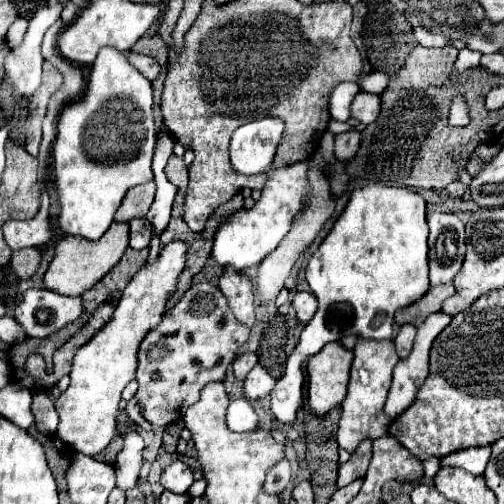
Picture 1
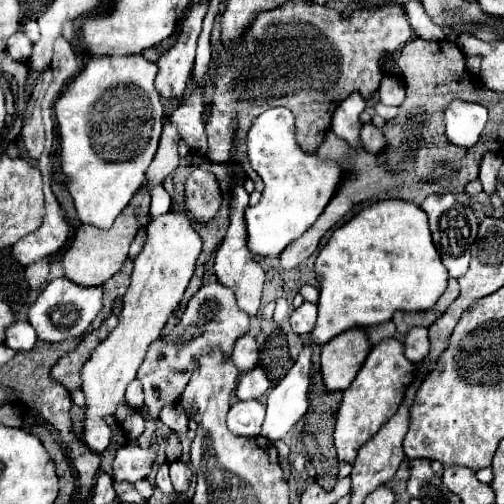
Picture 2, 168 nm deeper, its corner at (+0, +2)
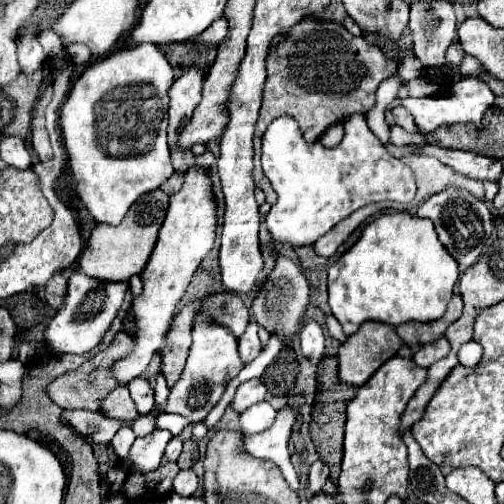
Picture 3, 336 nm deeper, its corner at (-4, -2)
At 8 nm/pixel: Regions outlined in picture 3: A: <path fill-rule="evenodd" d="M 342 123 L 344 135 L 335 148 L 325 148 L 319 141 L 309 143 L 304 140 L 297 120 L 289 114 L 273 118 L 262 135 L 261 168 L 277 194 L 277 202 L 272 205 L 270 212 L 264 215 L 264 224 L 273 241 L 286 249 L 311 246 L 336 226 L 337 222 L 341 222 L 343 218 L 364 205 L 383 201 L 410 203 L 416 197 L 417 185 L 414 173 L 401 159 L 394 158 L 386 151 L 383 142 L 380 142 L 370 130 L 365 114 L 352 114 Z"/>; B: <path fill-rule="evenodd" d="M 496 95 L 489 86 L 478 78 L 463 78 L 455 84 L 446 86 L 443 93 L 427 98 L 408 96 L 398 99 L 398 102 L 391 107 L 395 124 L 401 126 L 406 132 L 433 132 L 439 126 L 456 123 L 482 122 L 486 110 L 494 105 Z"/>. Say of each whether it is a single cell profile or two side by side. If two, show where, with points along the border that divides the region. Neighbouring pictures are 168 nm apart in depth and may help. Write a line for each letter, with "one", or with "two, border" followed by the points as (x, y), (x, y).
A: one
B: two, border (396, 103), (401, 105), (410, 114), (418, 130)

